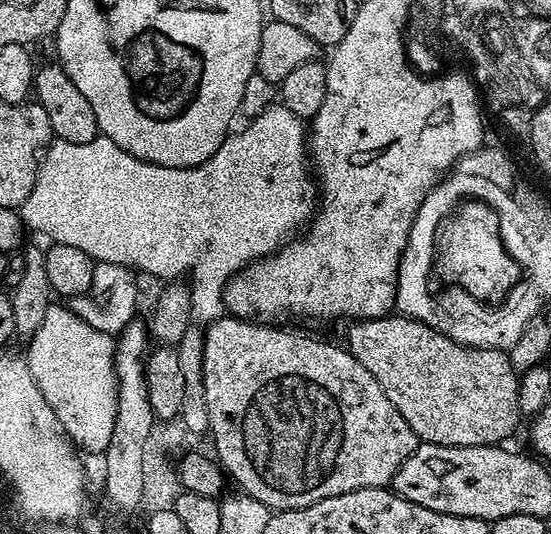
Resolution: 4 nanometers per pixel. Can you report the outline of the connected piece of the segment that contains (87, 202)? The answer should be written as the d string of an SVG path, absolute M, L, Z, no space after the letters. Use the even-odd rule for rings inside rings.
M275 105L264 109L260 117L249 120L243 131L235 130L227 135L220 149L208 161L204 161L195 167L165 167L149 163L143 159L132 157L116 141L112 141L107 135L98 134L92 141L77 144L76 141L64 141L55 138L38 165L38 176L36 185L32 185L32 193L28 193L28 201L24 201L20 208L20 218L27 228L34 231L43 231L50 243L73 245L76 249L82 249L84 253L95 259L95 262L116 263L129 267L137 272L144 272L156 277L164 277L163 280L170 281L182 277L182 273L188 273L188 286L190 288L190 304L192 313L191 322L195 324L208 325L225 316L225 287L231 276L240 273L246 267L273 254L283 243L290 242L313 220L316 214L316 179L312 174L312 163L308 158L308 127L303 120L296 117L288 108Z

